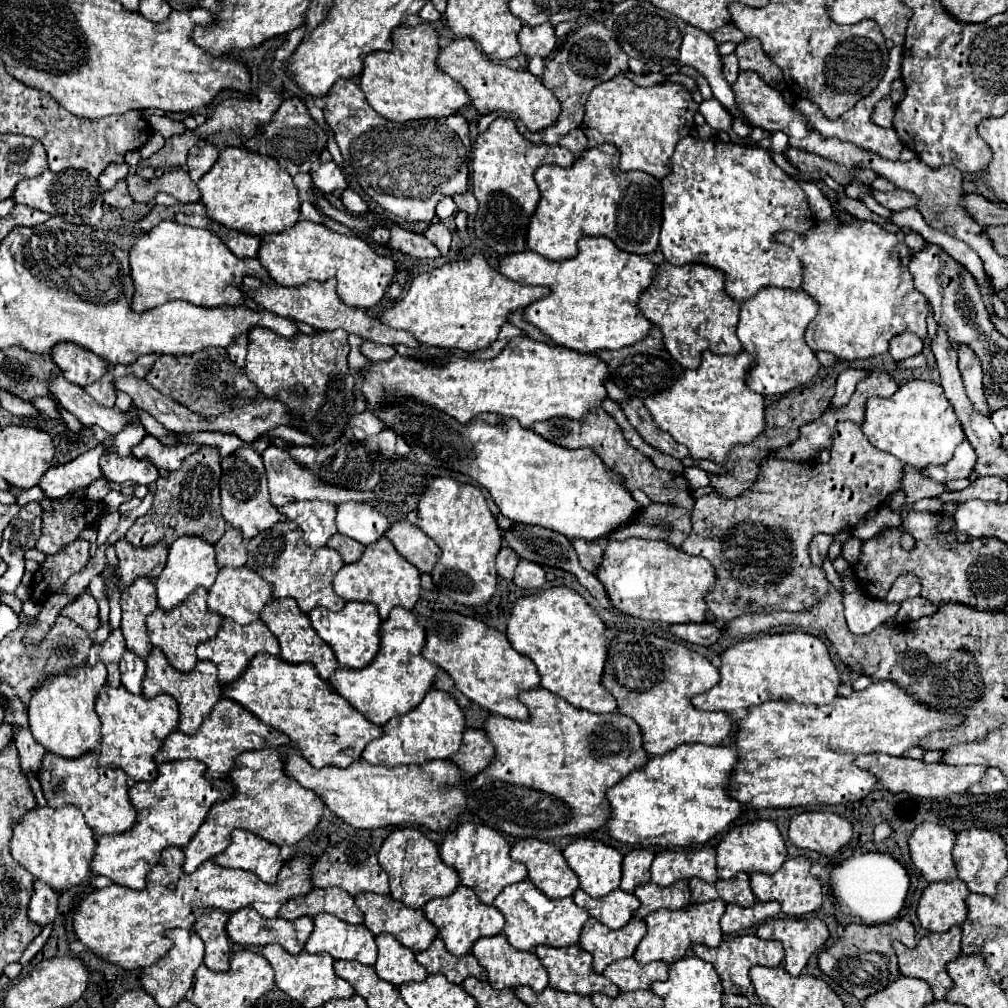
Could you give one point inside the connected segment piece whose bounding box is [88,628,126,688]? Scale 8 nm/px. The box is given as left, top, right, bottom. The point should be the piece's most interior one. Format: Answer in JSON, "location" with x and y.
{"location":[110,651]}

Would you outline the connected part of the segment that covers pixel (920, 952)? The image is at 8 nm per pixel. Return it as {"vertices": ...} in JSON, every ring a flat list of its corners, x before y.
{"vertices":[[952,926,944,934,926,934,922,940,918,940,918,944,914,948,906,948,904,944,894,942,894,950,896,950,896,956,898,956,898,970,900,970,900,974,924,980,932,988,934,1000,942,1000,946,996,946,992,952,988,952,984,954,984,952,978,948,978,946,964,950,960,954,960,954,958,960,956,960,938,962,938,960,926]]}

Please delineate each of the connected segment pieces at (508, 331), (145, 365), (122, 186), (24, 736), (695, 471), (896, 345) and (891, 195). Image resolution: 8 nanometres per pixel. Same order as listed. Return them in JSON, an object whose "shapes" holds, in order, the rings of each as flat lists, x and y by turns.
{"shapes":[[[504,324,504,326,500,328,498,340,496,340,496,344,494,344,492,348,504,348,504,344,506,344,508,340,512,340,514,336,522,336,522,330,516,328,516,326,512,326,512,324]],[[160,354,140,356,140,358,136,360,136,364,132,364,132,366,114,366,112,374,114,374,114,378,124,376,124,374,132,374,132,376,136,376,136,378,144,378,144,376,152,370,152,364,154,364,158,358,160,358]],[[120,180,112,190,104,192,104,202,114,206,114,208,126,208,126,206,132,206,132,196,128,194,128,186,126,186,126,180]],[[14,726,14,742,16,742,18,754,20,754,20,764,22,764,24,774,28,774,28,772,38,774,42,756,44,756,44,752,46,752,44,746,40,746,40,744,32,738,30,728,16,728,16,726]],[[696,466,686,468,686,470,684,470,684,476,688,478,688,482,690,482,690,486,692,486,694,490,696,490,696,488,700,488,700,486,708,486,708,484,710,484,708,474,706,474,704,470,696,468]],[[898,334,890,342,890,354,894,360,906,360,914,354,922,352,922,340,916,338,916,334]],[[868,184,868,194,882,206,886,206,888,210,904,210,904,208,914,208,918,198,910,192,904,192,904,190,892,190,892,192,876,192,872,190]]]}

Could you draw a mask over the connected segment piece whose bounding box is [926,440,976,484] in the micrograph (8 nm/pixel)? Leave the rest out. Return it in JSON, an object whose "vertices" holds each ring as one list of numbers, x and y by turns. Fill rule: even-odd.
{"vertices":[[964,440,956,448,956,452,954,452,954,456,952,456,952,460,948,464,944,464,944,466,928,466,926,470,934,480,946,484,950,480,968,478,972,474,972,470,974,470,974,464,976,464,976,452,972,450,970,442]]}

